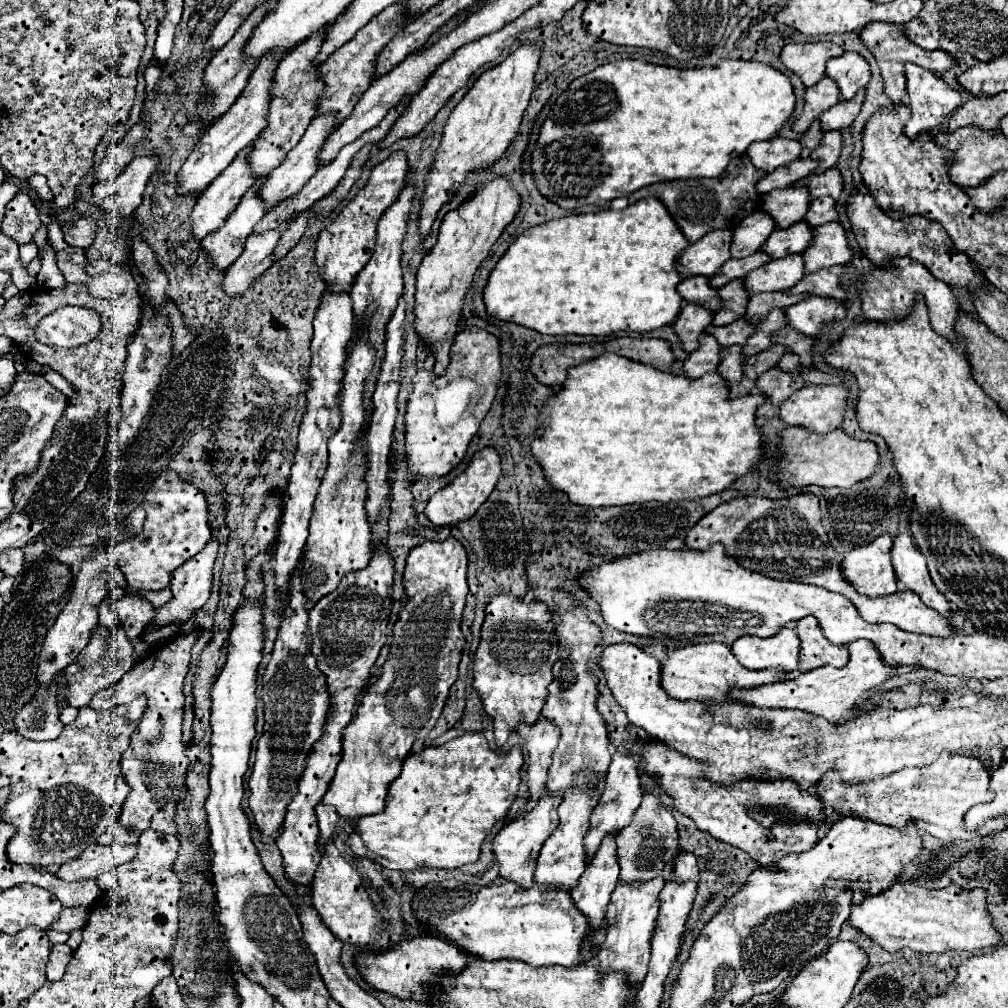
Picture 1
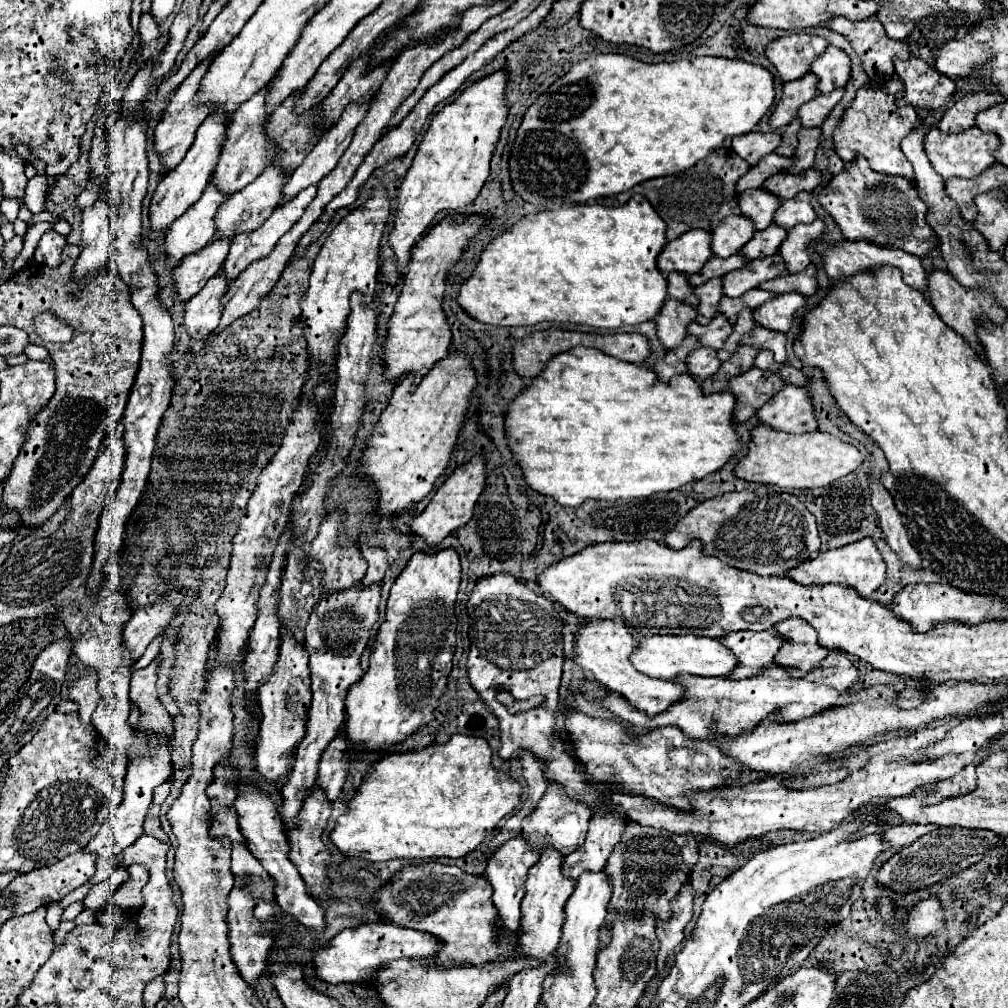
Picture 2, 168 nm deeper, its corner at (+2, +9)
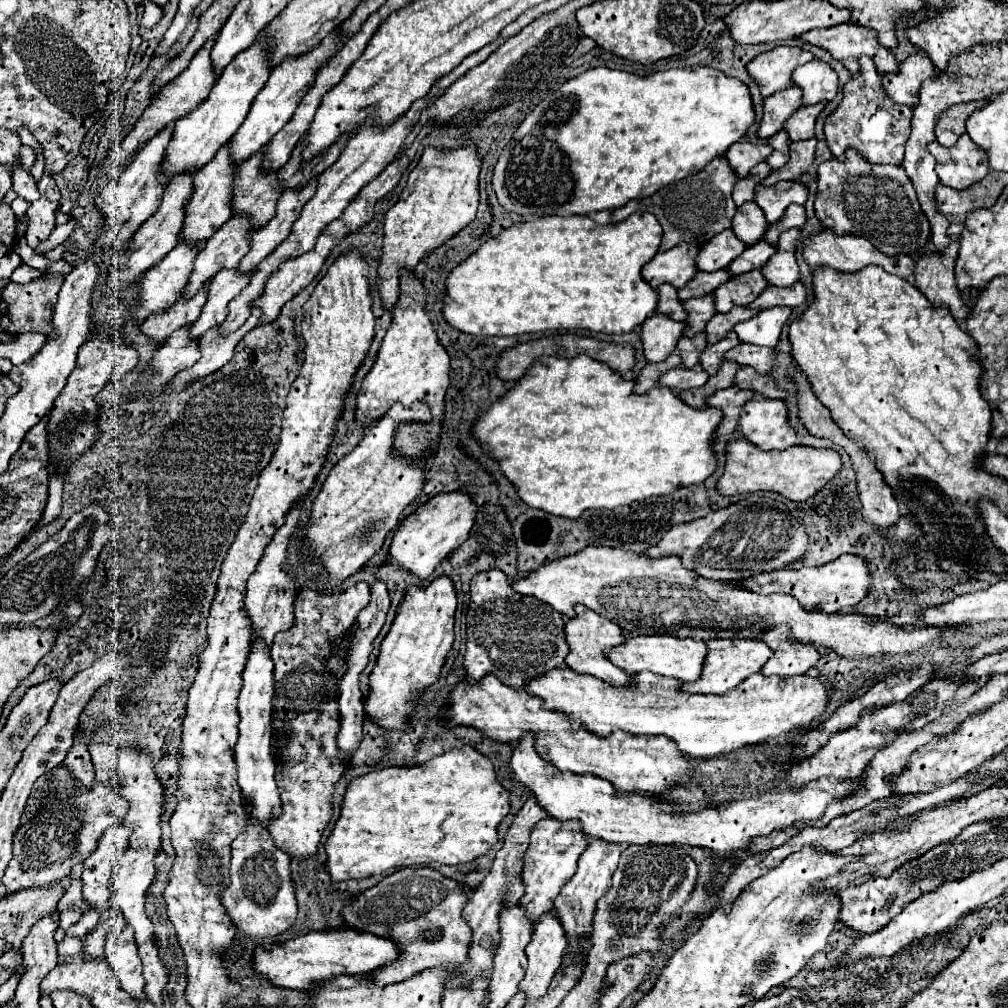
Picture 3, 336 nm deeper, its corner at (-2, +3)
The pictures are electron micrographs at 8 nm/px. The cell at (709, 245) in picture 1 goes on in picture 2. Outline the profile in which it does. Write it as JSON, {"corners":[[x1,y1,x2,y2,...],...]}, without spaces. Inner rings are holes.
{"corners":[[704,230,684,232,684,236,668,242,658,256,658,266,664,274,684,272,696,274,712,256,712,234]]}

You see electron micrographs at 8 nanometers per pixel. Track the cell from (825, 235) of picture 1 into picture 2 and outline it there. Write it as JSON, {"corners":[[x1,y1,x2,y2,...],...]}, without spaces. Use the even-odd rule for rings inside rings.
{"corners":[[814,220,810,224,800,224,788,230,788,236,780,248,784,262,788,264,788,272,802,272,810,264,810,244,818,242,818,238,826,232,826,224,822,220]]}

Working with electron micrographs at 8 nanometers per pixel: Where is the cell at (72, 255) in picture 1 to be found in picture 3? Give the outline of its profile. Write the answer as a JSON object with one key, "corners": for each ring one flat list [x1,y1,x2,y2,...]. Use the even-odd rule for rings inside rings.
{"corners":[[44,172,42,178,38,180,38,190,40,190,40,198,36,202,32,202,26,212,30,216,30,226,28,226,24,238,30,248,36,248,40,242,48,240,50,232,56,228,54,212,60,202,58,186,48,172]]}

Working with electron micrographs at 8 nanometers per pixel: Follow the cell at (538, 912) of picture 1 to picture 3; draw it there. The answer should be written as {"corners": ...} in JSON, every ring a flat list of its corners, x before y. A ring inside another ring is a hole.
{"corners":[[432,868,398,870,390,876,386,876,380,884,354,896,350,900,350,904,344,906,344,910,342,910,344,922,356,932,370,932,380,938,390,938,400,948,400,956,396,960,380,966,366,978,372,978,372,982,376,982,376,986,386,986,388,982,402,982,404,978,410,978,412,974,418,974,428,968,454,968,454,966,460,966,462,962,466,962,468,942,472,938,466,922,462,920,462,908,466,902,468,902,468,890]]}

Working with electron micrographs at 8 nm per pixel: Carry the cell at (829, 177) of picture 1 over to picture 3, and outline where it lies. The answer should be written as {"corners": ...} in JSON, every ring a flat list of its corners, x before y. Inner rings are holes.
{"corners":[[778,182,776,186,756,186,754,202,762,208,768,224,776,222,790,204,804,204,808,198,806,186,800,182]]}

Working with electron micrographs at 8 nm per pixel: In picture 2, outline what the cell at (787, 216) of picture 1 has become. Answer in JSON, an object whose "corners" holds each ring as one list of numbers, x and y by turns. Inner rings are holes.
{"corners":[[758,188,758,190,744,190,740,194,738,204,744,216,752,216,756,230,764,230,774,222,774,212,780,208,782,200,776,194]]}

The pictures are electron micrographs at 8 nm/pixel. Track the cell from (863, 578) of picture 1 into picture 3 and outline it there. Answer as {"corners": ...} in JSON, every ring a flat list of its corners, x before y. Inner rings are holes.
{"corners":[[846,554,834,562,828,562,818,568,800,568,800,570,774,570,768,574,756,574,738,582,742,588,758,592,758,594,790,594,794,596,804,610,818,610,826,614,834,612,852,612,852,608,868,594,868,586,872,584,870,570,864,558]]}

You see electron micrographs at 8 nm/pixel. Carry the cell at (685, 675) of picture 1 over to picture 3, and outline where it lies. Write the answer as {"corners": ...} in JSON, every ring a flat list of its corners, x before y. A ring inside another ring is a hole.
{"corners":[[652,634,652,636,636,636,624,640,620,646,604,650,604,656,614,662,614,666,622,668,626,674,638,674,640,670,650,670,660,676,676,678,680,682,692,682,700,678,700,670,704,666,706,644,696,642,692,638,678,638,674,634]]}

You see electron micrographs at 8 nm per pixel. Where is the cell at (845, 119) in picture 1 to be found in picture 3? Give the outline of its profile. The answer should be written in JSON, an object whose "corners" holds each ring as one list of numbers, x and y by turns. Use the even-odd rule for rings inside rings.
{"corners":[[820,102,816,106,800,106,786,122,784,122,784,130,788,132,790,140,808,140,814,136,814,122,818,118,818,114,822,112,826,102]]}

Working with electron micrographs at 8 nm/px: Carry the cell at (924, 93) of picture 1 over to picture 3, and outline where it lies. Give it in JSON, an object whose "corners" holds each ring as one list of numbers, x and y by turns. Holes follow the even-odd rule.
{"corners":[[920,50,912,56,908,56,894,74,884,74,882,86,892,102,916,106,918,88,928,78,936,78,936,70,934,70,930,58]]}

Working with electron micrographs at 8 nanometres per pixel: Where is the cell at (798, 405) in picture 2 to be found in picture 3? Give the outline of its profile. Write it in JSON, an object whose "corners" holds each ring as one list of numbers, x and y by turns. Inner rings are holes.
{"corners":[[754,398,746,402,738,422,740,434,760,450,786,450,796,444,796,432,786,418,782,400]]}

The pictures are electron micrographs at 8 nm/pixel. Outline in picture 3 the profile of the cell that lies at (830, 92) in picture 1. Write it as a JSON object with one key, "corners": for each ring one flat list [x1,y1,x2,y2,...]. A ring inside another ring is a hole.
{"corners":[[790,86,786,90,780,90,768,98,764,98,764,116,758,124,758,138,770,138,778,130,782,130,782,124,802,106,800,102,800,88]]}

